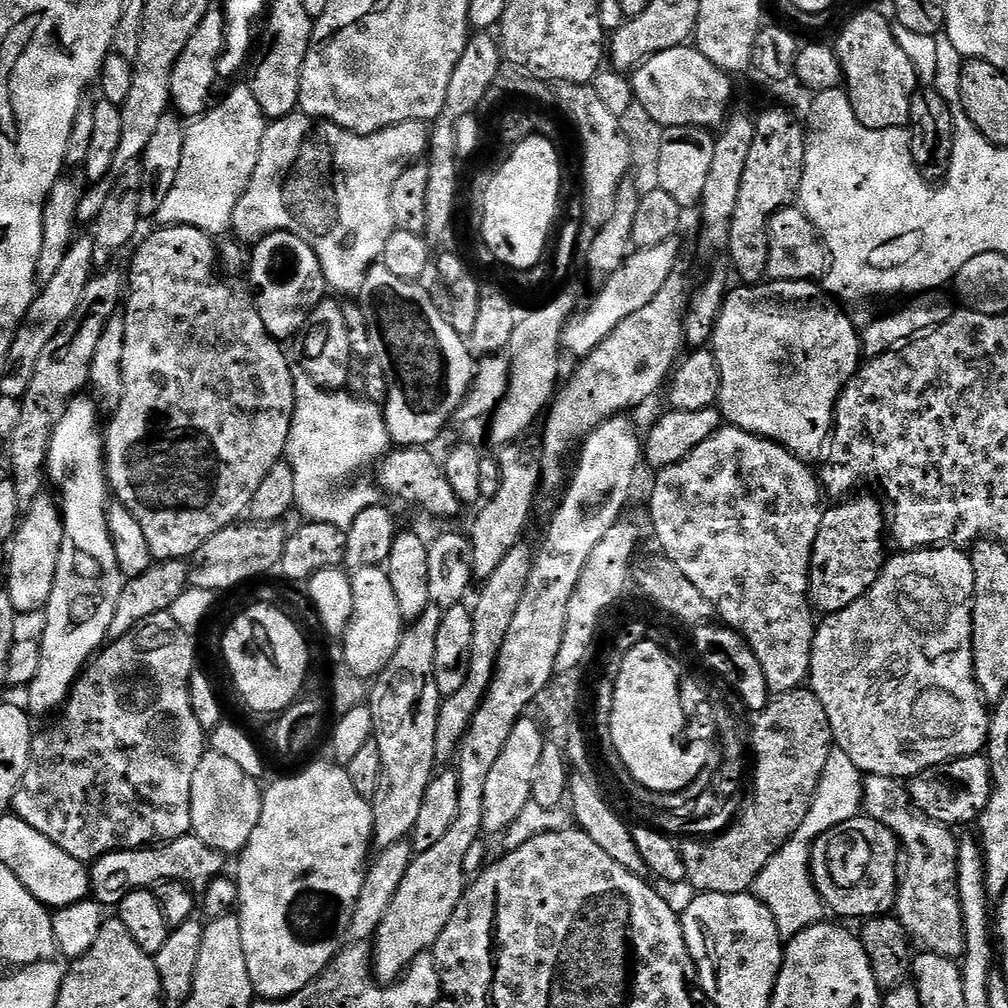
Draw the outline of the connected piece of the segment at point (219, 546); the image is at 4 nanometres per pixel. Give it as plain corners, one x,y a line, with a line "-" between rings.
237,522
228,528
218,530
218,534
210,534
210,538
206,538
206,542
202,542
202,546
198,546
198,550
190,558
188,566
188,582
191,587
220,594
220,592
228,592
231,588
246,583
247,580
256,580
259,576
266,575
267,572
275,573
279,569
282,550
286,550
286,542
290,535
289,529
284,529
285,525
280,522
274,524
244,523

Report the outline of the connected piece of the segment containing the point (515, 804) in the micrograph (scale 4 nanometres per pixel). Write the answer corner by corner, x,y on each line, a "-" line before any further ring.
522,718
510,730
510,738
506,738
506,747
502,755
494,762
490,775
486,778
486,795
482,798
482,826
484,832
503,833
508,823
532,801
534,786
534,770
542,758
542,750
546,743
546,732
539,719

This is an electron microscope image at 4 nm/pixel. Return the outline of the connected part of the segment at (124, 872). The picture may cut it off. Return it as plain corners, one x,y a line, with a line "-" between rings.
194,834
174,838
147,848
123,848
93,860
90,865
90,896
101,906
119,906
122,898
134,890
152,890
157,884
167,880
177,880
191,888
193,892
203,893
214,882
214,878
225,875
225,853
216,852
202,838

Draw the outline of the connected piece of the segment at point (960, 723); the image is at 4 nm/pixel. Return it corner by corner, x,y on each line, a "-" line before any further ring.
941,546
938,548
917,548
914,552
900,552
896,557
885,559
884,569
880,571
880,576
874,582
874,586
870,586
870,590
866,594
862,594
862,598
858,598
858,602
854,602
850,606
846,606
846,610
834,612
825,615
823,619
816,625
816,637
812,643
812,657
810,658
810,687
814,694
818,694
818,702
822,702
822,706
826,706
826,718
830,718
830,730
835,747
841,748
850,758
850,762
854,762
854,766
858,766
861,774
868,776
892,776
898,781
905,778
917,776
922,770
933,768
939,764
949,764
952,760
957,760
963,756
974,756
985,751
988,742
988,725
990,723
990,712
984,702
984,697
980,694
980,688
976,685
974,678
974,658
972,657
972,595
974,594
974,566
972,565
971,555
967,551
951,546

